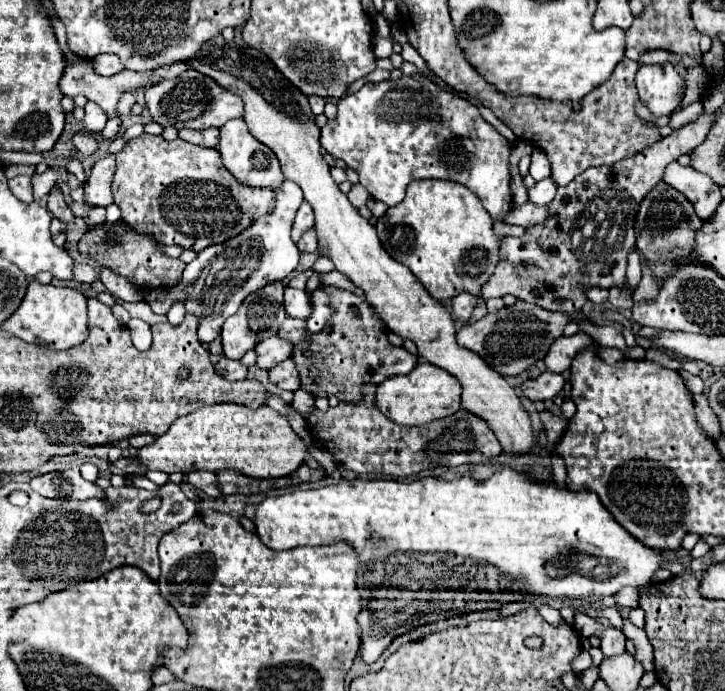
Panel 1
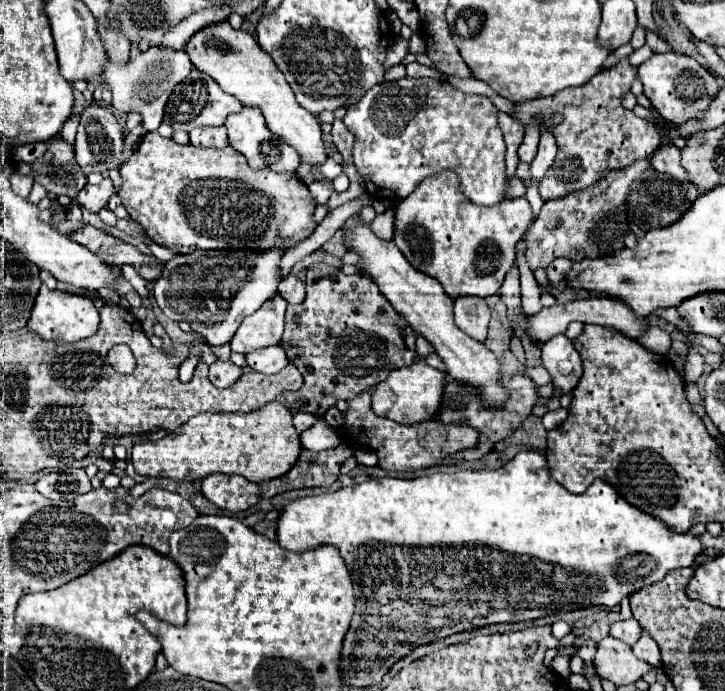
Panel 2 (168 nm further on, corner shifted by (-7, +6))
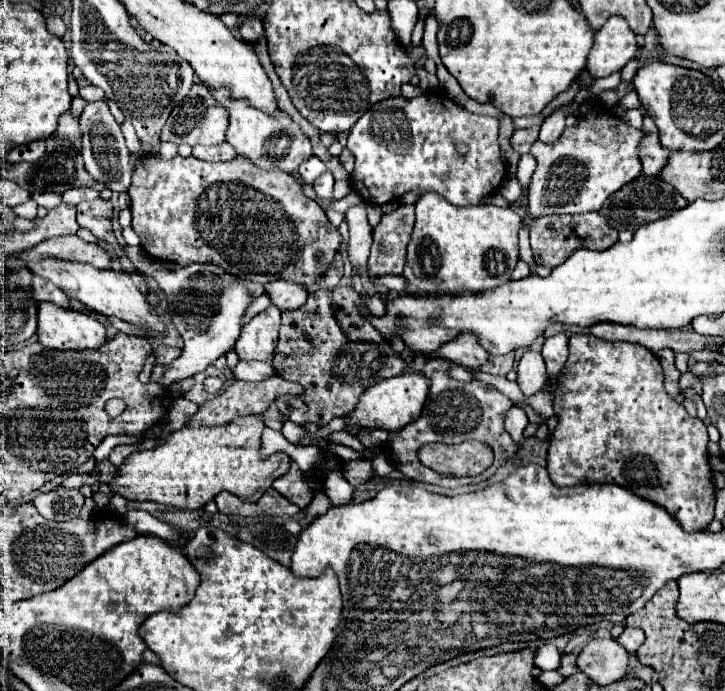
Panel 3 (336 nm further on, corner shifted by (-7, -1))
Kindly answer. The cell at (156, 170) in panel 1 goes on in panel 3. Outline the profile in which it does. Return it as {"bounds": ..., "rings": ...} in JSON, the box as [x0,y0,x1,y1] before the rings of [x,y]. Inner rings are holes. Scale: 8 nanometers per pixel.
{"bounds":[127,155,341,285],"rings":[[[143,155],[137,161],[127,193],[131,197],[131,225],[141,239],[141,247],[151,257],[177,265],[189,265],[193,261],[215,263],[227,273],[247,281],[271,283],[277,279],[291,279],[301,285],[311,285],[327,271],[341,245],[341,235],[327,221],[321,205],[303,193],[301,183],[293,179],[291,173],[259,169],[239,155],[221,163],[207,163],[181,155],[169,161],[161,155]]]}

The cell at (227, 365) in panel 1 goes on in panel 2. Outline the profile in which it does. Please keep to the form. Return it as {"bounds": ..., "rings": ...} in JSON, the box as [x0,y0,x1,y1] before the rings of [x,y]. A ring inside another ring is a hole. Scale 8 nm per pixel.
{"bounds":[209,360,241,388],"rings":[[[217,360],[215,364],[209,366],[209,380],[217,388],[229,388],[235,380],[239,380],[239,376],[241,376],[241,368],[229,360],[227,362]]]}

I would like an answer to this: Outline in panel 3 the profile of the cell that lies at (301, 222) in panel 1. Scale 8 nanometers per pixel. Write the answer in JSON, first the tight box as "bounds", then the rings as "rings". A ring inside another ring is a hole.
{"bounds":[313,171,333,199],"rings":[[[329,171],[325,175],[321,175],[313,183],[313,189],[315,189],[317,197],[321,197],[321,199],[333,199],[333,175]]]}

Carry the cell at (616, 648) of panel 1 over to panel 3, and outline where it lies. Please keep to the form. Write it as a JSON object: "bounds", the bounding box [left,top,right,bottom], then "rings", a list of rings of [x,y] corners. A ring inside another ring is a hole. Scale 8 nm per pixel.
{"bounds":[617,627,645,653],"rings":[[[627,627],[619,637],[617,637],[619,645],[623,645],[629,653],[635,653],[643,641],[645,641],[645,633],[641,629],[633,629],[633,627]]]}

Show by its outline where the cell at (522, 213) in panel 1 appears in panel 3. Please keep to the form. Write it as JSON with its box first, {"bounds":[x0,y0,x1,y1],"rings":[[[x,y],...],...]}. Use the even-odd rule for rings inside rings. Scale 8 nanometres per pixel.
{"bounds":[403,193,521,293],"rings":[[[423,193],[415,203],[415,227],[407,247],[407,263],[403,277],[411,291],[417,293],[457,293],[457,291],[489,291],[509,281],[517,261],[519,261],[519,239],[521,215],[513,207],[497,205],[471,205],[455,207],[445,201],[439,193]]]}

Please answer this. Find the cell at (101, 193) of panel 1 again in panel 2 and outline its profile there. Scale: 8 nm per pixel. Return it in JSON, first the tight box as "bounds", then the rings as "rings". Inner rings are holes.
{"bounds":[73,178,115,214],"rings":[[[105,178],[101,184],[93,186],[93,184],[87,184],[79,194],[75,194],[73,202],[87,208],[89,212],[97,214],[101,208],[107,206],[107,200],[111,198],[111,194],[115,194],[113,190],[113,184],[109,178]]]}

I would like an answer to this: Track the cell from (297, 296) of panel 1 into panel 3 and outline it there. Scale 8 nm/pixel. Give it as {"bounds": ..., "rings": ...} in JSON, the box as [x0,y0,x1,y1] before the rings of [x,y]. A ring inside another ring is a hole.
{"bounds":[265,281,307,311],"rings":[[[273,281],[269,285],[265,285],[271,303],[275,307],[279,307],[281,311],[289,311],[289,309],[299,309],[305,299],[307,299],[307,291],[303,285],[295,283],[295,281]]]}

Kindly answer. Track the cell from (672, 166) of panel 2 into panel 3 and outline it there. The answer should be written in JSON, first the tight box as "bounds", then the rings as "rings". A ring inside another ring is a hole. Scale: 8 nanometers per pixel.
{"bounds":[639,115,671,177],"rings":[[[645,115],[641,131],[645,133],[643,145],[639,145],[639,153],[641,153],[641,161],[643,161],[643,173],[649,175],[649,177],[657,177],[663,171],[663,167],[667,165],[671,149],[661,145],[651,117]]]}

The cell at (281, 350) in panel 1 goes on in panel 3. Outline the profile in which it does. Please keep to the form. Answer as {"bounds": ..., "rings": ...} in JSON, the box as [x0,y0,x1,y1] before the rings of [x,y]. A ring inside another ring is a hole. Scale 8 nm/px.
{"bounds":[231,361,275,381],"rings":[[[239,361],[237,367],[231,369],[233,375],[241,381],[265,381],[275,375],[275,369],[267,361],[255,361],[255,363],[243,363]]]}

